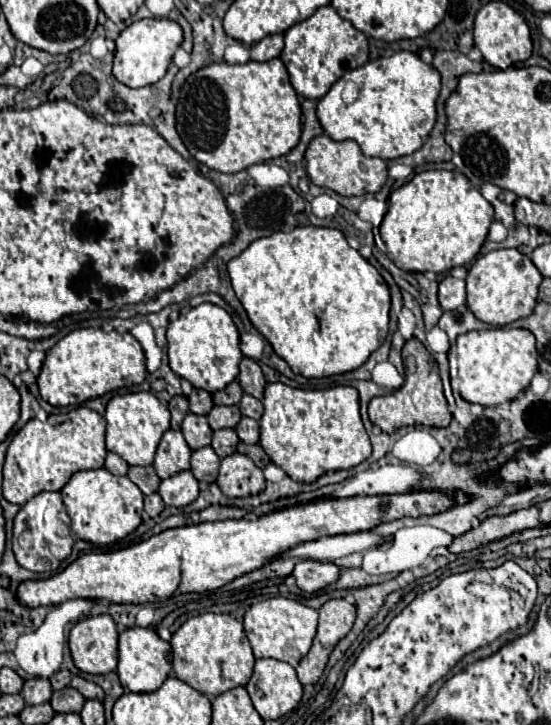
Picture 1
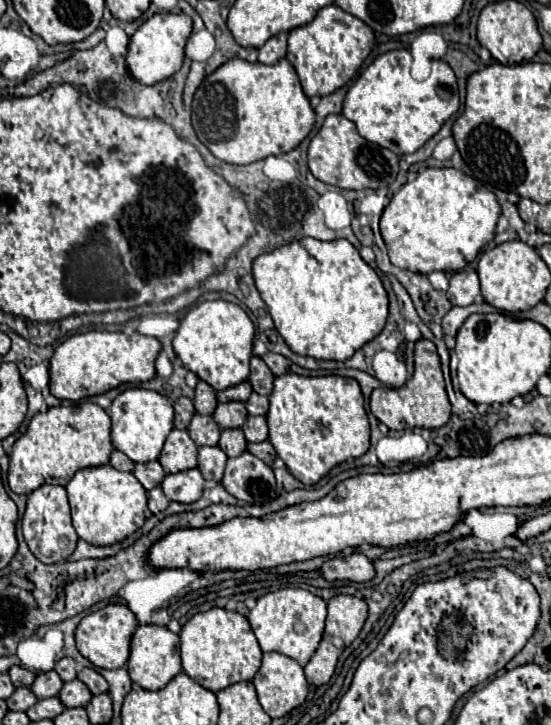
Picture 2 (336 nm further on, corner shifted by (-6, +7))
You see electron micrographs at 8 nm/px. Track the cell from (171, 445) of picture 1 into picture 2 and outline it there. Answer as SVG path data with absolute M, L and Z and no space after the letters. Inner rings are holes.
M174 428L166 438L166 444L164 444L162 454L160 454L158 460L168 474L196 468L198 446L194 444L194 440L188 436L186 430Z

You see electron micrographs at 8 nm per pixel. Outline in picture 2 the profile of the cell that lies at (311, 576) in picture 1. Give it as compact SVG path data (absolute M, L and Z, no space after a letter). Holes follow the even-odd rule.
M352 552L346 558L344 556L330 558L322 564L320 572L326 580L350 580L350 582L368 582L376 574L372 562L360 552Z

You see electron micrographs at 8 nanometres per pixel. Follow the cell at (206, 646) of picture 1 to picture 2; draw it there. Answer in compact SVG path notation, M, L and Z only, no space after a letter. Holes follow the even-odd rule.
M212 608L192 616L182 626L180 650L184 672L210 692L218 692L242 680L252 680L262 662L262 650L248 620L226 608Z

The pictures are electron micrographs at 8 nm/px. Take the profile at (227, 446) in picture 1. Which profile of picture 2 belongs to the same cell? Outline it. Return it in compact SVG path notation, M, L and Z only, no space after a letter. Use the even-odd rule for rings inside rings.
M232 428L232 430L222 430L222 436L220 436L220 442L218 446L224 450L226 456L234 458L234 456L240 456L244 450L246 450L246 436L240 428Z

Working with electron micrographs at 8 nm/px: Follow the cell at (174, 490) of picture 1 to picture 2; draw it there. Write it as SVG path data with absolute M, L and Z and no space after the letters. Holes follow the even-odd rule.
M192 468L192 470L168 474L160 486L162 486L164 494L168 496L168 500L190 504L202 496L204 478L198 468Z

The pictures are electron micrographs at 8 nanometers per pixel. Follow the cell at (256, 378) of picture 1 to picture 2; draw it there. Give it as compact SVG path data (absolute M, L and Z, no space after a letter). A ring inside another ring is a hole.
M252 356L250 360L250 378L248 382L252 384L252 388L262 394L262 396L268 396L272 392L272 382L274 382L274 374L270 372L270 368L264 364L262 358L258 356Z

